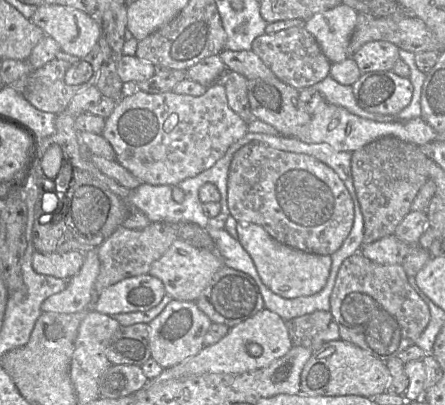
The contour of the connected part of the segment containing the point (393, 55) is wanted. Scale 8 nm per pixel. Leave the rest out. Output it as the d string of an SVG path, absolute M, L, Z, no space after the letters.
M388 41L365 43L351 57L355 60L361 74L374 71L392 70L400 58L400 48Z

